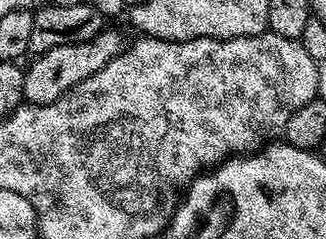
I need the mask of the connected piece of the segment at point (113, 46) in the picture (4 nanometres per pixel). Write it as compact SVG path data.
M111 28L103 29L100 34L93 36L88 42L74 42L73 44L61 44L57 48L49 48L49 52L38 55L31 67L24 69L23 97L30 105L44 106L53 100L60 98L62 94L72 90L81 80L85 80L109 60L122 54L125 49L125 41L117 31Z

